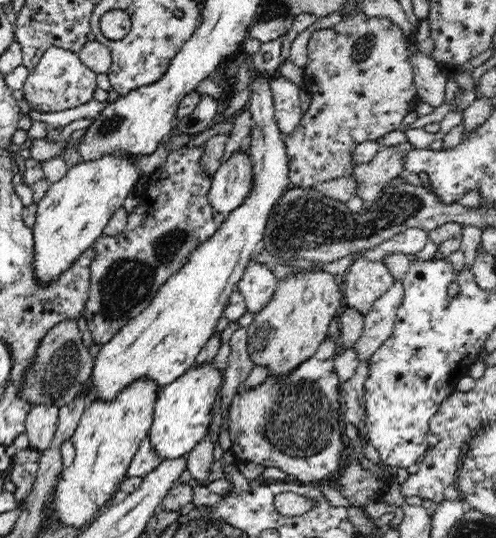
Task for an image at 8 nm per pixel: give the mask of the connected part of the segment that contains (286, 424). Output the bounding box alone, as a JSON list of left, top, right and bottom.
[228,336,342,484]

